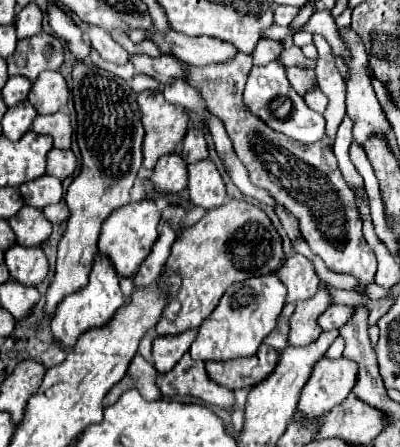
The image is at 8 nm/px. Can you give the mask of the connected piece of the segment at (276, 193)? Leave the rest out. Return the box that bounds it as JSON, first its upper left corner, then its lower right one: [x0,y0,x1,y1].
[181,53,377,283]

